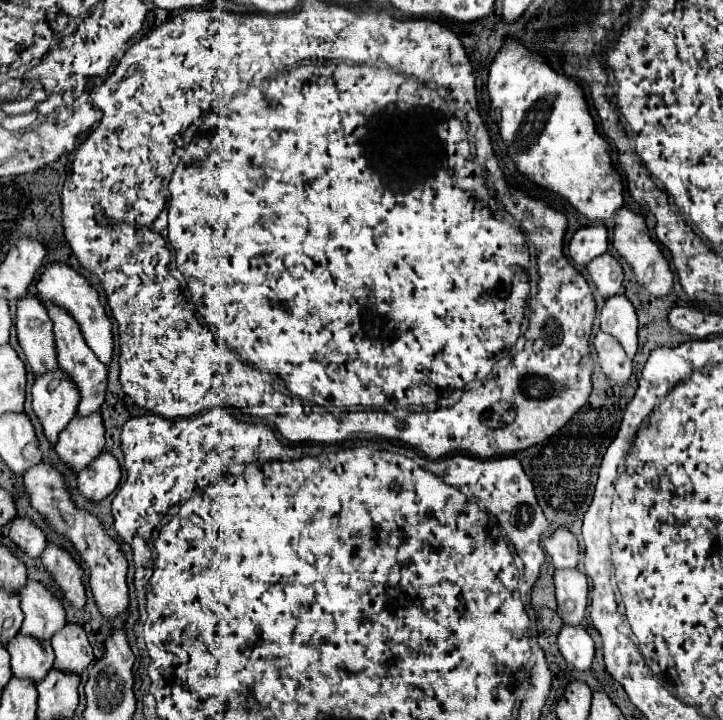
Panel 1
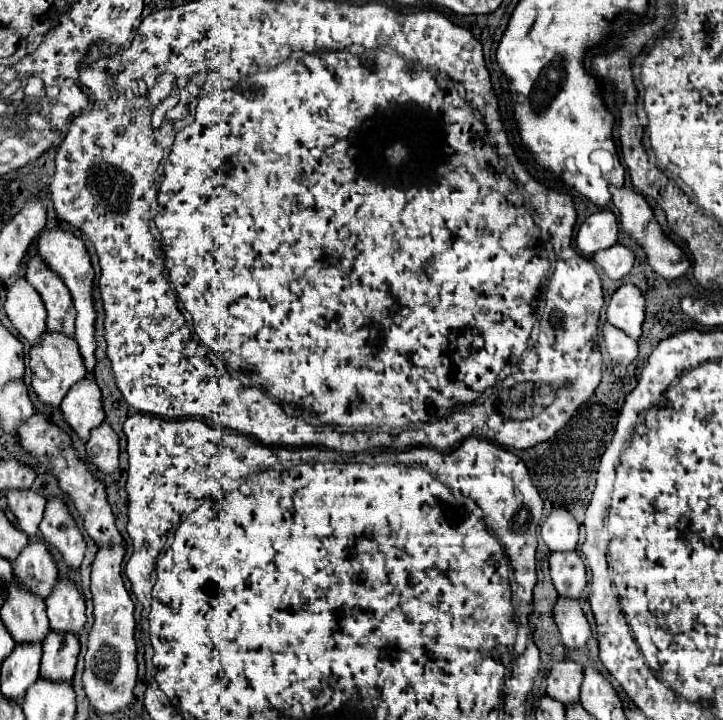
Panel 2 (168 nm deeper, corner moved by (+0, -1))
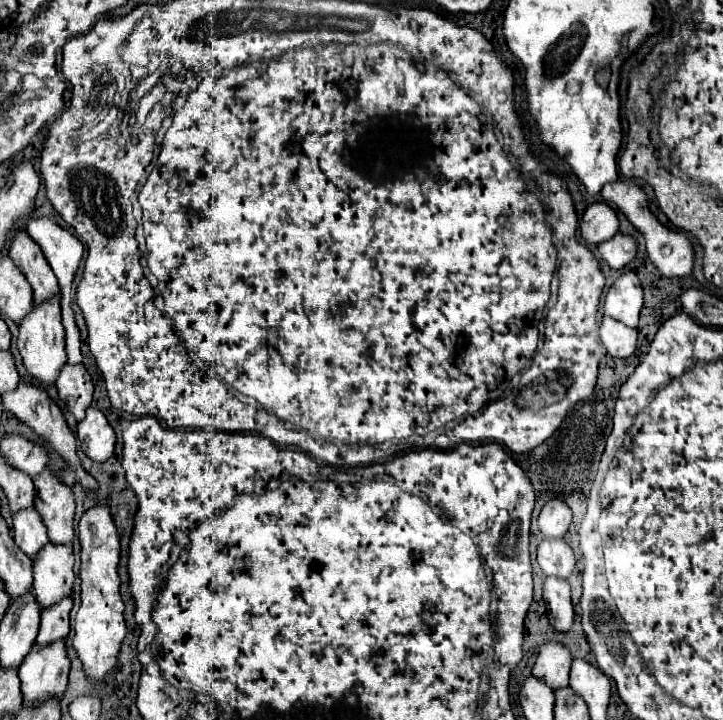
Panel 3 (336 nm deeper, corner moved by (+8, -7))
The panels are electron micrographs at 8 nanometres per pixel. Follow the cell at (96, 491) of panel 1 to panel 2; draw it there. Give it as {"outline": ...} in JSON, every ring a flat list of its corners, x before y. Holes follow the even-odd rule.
{"outline":[[108,423,96,427,86,443,86,455,90,465,94,465,102,475,114,475,120,469,118,463,118,435]]}

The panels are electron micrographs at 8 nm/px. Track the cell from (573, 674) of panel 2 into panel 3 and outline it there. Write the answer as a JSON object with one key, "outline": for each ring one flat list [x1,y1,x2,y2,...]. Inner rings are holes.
{"outline":[[548,641,540,645,538,657,534,663,532,673,546,683,550,683,552,689,566,687,568,685,568,673,570,673,570,649,564,643,558,641]]}

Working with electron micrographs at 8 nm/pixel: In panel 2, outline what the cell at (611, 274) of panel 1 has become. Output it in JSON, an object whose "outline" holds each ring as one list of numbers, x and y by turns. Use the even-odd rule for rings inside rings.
{"outline":[[612,245,594,255,594,263,612,279,620,281,634,265,634,253,624,245]]}

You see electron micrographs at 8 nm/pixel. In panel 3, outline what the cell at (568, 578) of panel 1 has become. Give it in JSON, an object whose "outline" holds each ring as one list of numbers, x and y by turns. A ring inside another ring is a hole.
{"outline":[[542,539,538,545,538,565,546,575,566,579,574,569,574,553,564,539]]}

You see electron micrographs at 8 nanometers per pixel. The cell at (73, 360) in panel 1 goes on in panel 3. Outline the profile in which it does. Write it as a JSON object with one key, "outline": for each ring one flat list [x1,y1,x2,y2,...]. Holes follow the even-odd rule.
{"outline":[[26,229,14,231,14,237,8,247,8,255,26,275,28,283,32,285,36,301,50,299,54,293,60,291,58,281,50,271,46,257,42,255,42,249,38,247,38,243,30,239,30,235,26,235]]}

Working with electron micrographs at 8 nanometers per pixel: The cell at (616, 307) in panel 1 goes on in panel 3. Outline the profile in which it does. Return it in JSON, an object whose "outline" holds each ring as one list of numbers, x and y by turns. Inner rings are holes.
{"outline":[[628,271,620,275,610,287,604,299,604,315,622,321,628,327,636,327,642,309,642,299,644,299,644,291,640,279,636,277,634,271]]}

